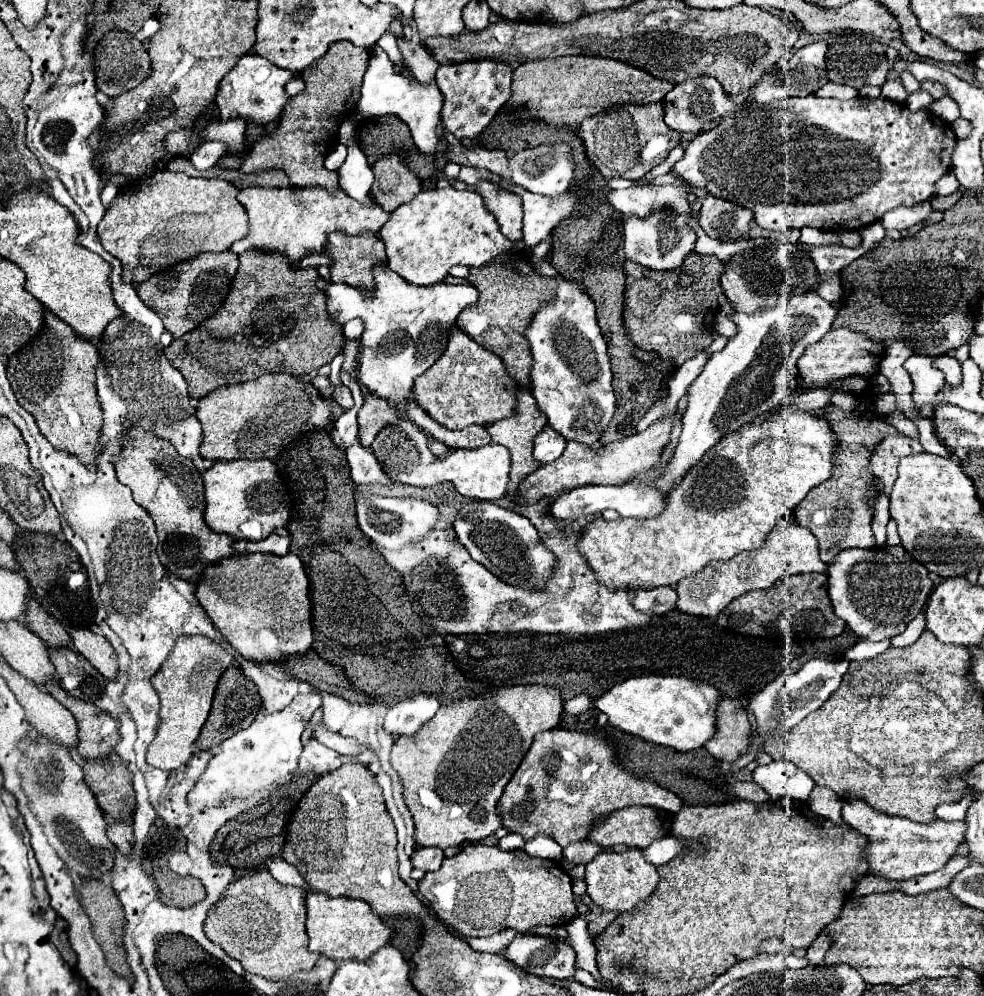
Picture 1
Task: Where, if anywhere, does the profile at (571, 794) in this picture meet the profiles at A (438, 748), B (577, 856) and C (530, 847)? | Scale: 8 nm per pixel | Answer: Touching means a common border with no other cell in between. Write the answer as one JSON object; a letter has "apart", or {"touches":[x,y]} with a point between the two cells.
{"A":{"touches":[517,769]},"B":{"touches":[574,842]},"C":{"touches":[546,835]}}

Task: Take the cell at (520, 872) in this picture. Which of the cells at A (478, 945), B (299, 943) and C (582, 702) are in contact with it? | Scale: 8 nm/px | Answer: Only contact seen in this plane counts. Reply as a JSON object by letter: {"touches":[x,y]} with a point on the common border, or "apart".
{"A":{"touches":[505,929]},"B":"apart","C":"apart"}

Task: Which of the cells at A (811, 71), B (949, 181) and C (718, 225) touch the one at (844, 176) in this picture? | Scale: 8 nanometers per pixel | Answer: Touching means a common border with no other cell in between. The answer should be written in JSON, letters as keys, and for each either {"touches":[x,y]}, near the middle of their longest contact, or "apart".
{"A":{"touches":[781,99]},"B":{"touches":[938,179]},"C":{"touches":[734,203]}}

